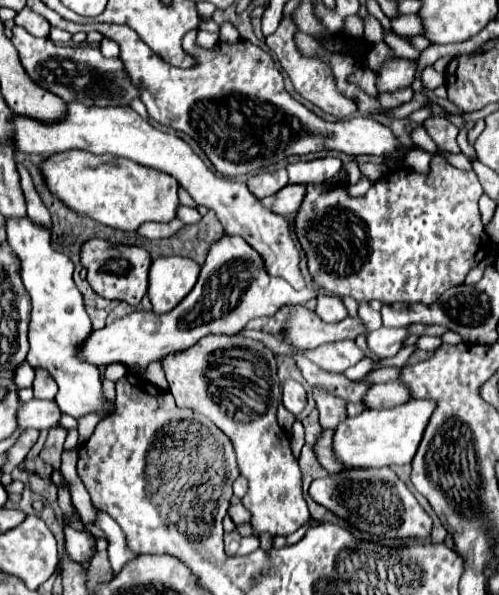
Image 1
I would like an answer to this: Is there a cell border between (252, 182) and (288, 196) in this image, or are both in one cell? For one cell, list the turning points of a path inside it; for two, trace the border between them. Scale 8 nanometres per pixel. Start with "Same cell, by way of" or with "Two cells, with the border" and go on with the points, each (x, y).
Two cells, with the border (261, 200), (265, 199), (265, 197), (276, 195), (279, 191), (281, 191), (283, 187), (286, 187), (288, 184), (290, 184)

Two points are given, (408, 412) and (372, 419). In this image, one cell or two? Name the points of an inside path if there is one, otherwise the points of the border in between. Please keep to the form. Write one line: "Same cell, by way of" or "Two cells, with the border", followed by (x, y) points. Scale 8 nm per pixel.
Same cell, by way of (400, 425)

